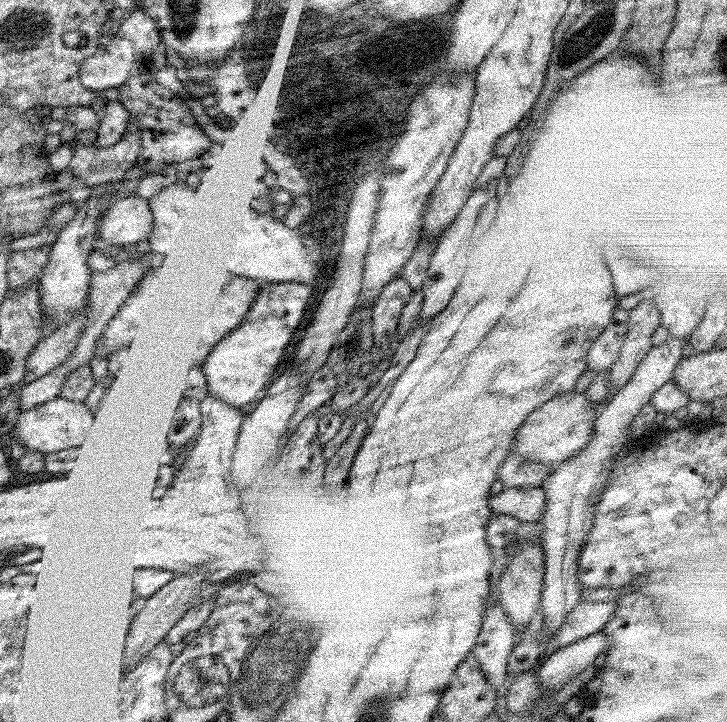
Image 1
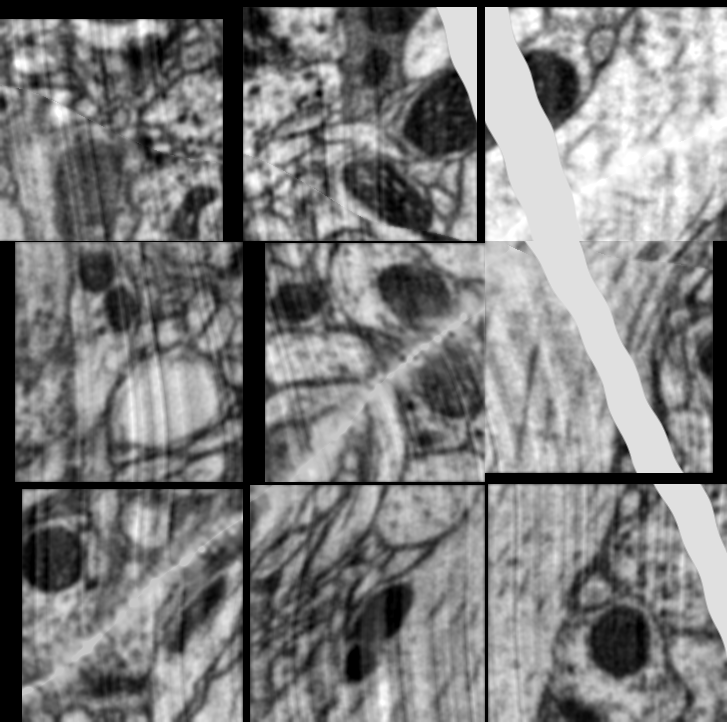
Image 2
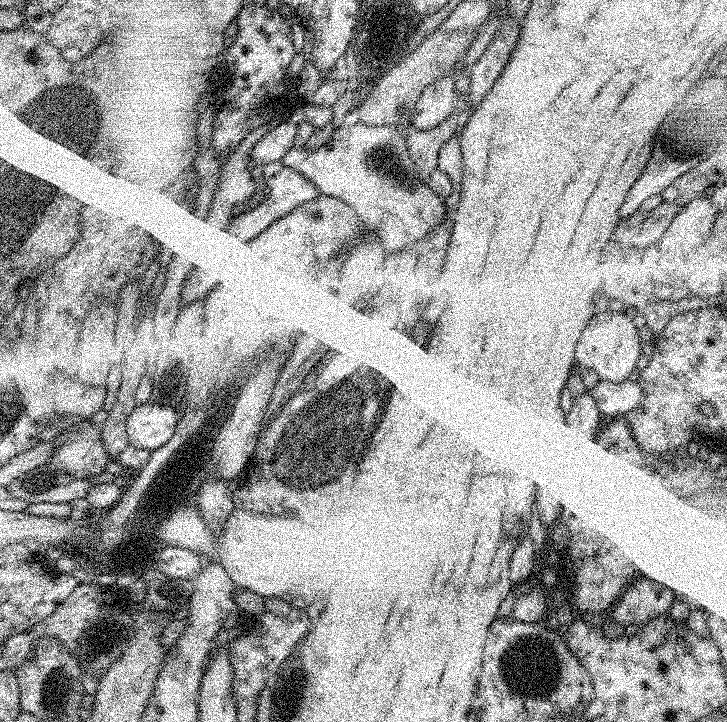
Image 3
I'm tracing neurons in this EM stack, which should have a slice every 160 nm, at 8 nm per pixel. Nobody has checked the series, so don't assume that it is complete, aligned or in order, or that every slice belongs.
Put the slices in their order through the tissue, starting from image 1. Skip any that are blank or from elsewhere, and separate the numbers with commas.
1, 3, 2

